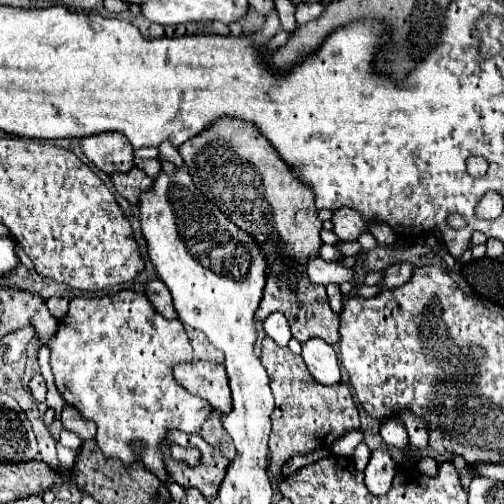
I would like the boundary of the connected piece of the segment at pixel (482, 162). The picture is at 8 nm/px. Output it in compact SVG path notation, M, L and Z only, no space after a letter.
M470 157L466 163L468 163L468 173L472 177L482 177L486 173L486 169L488 169L486 159L482 159L482 157Z

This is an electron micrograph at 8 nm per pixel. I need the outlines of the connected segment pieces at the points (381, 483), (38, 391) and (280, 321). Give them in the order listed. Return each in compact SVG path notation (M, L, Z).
M372 451L372 457L366 465L364 477L366 487L372 495L386 495L392 487L392 479L396 475L396 463L386 451Z
M40 373L32 377L32 381L30 381L28 387L30 387L32 397L34 397L36 401L40 401L40 403L46 401L46 391L48 391L48 389L46 389L46 381L44 381L44 377L42 377Z
M272 313L272 315L266 319L264 331L266 331L266 335L272 337L280 347L286 347L288 341L292 339L292 335L290 335L290 325L288 325L286 317L280 315L280 313Z

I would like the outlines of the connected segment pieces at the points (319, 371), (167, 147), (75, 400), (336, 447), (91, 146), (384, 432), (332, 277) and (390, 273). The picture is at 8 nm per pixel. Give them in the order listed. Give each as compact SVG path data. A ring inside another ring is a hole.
M308 339L302 345L302 359L312 377L322 385L340 383L340 363L332 345L322 339Z
M164 141L158 149L160 149L160 157L162 157L162 159L168 159L168 161L170 161L170 163L174 163L176 167L182 167L182 165L184 165L184 161L182 161L182 157L180 157L178 149L176 149L176 147L172 147L168 141Z
M118 291L114 295L92 299L74 297L70 301L66 317L58 323L58 331L50 339L48 347L52 351L50 365L60 395L68 405L76 407L82 417L96 423L96 443L102 453L130 465L136 459L130 449L130 441L140 439L146 443L146 451L142 453L142 463L146 465L146 469L158 475L162 483L170 483L170 473L164 465L164 445L168 431L180 429L184 433L198 433L210 415L210 405L182 389L172 377L172 365L192 359L192 345L182 323L158 315L158 311L150 307L146 295L138 291Z
M352 431L350 435L344 435L342 439L338 439L334 445L332 445L332 451L340 457L350 457L354 453L354 449L358 447L356 445L356 439L362 439L362 431Z
M100 133L82 139L84 155L104 173L126 173L134 169L134 149L122 133Z
M388 419L382 423L380 427L380 435L384 439L386 445L394 445L398 449L402 449L404 453L408 453L408 435L404 429L404 423L400 419Z
M320 257L316 259L310 259L308 267L306 267L306 273L308 273L308 279L310 283L316 283L316 285L330 285L330 283L344 283L344 281L350 281L352 279L352 269L340 265L340 263L328 263Z
M394 263L394 265L390 265L382 273L382 281L380 281L382 289L394 289L394 287L404 285L410 279L412 269L414 269L414 265L410 265L410 263Z

